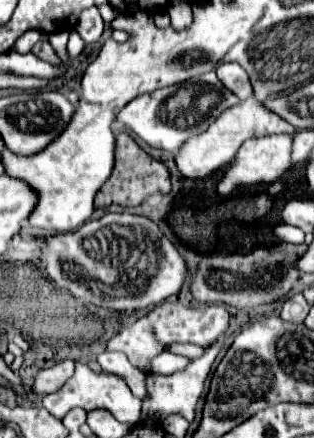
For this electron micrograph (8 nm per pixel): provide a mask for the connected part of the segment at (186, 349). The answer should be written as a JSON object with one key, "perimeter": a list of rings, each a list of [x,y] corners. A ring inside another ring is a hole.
{"perimeter":[[[173,344],[173,347],[169,347],[169,351],[173,351],[174,354],[180,354],[189,358],[201,357],[205,353],[205,348],[195,344]]]}

